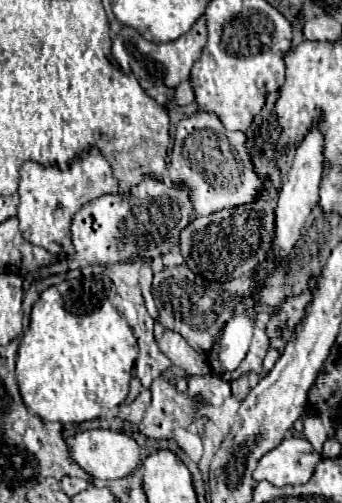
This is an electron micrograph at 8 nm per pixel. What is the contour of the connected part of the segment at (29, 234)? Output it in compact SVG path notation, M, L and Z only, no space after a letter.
M86 153L72 169L60 171L58 167L44 167L34 161L26 161L20 169L20 189L18 189L18 221L20 231L26 241L32 245L40 245L50 251L54 257L64 257L74 253L70 221L74 213L90 199L106 195L106 193L122 193L118 181L114 181L112 169L108 161L98 153Z

